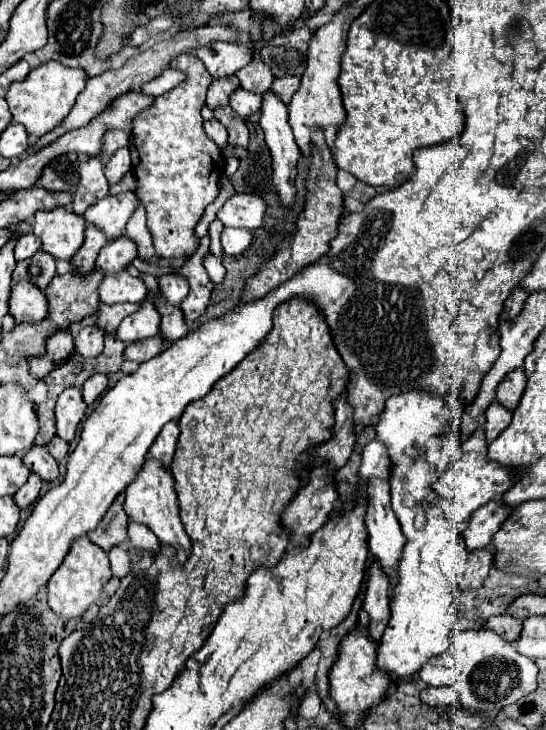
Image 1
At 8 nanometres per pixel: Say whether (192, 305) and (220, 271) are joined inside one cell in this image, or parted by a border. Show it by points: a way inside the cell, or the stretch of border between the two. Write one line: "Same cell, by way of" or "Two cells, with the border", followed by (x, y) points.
Two cells, with the border (210, 252), (203, 258), (203, 265), (215, 286)

